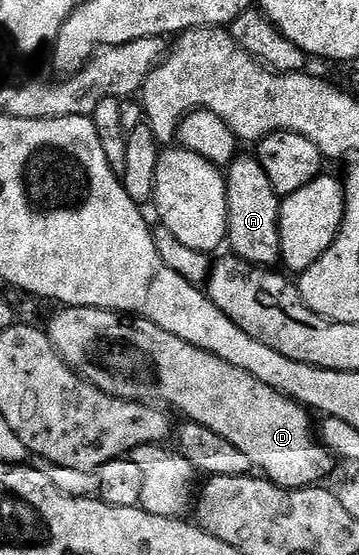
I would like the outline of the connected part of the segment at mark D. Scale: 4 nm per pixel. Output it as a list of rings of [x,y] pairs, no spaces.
[[[70,306],[57,309],[57,311],[57,314],[49,320],[48,326],[46,325],[48,339],[54,344],[58,356],[64,358],[64,363],[71,370],[75,370],[87,382],[94,383],[100,390],[104,390],[107,394],[113,394],[116,398],[124,398],[127,402],[146,402],[149,404],[161,402],[165,407],[171,408],[173,411],[181,410],[184,413],[183,417],[187,421],[202,424],[206,428],[210,428],[210,432],[218,432],[218,436],[230,440],[230,444],[234,444],[234,448],[238,448],[238,452],[242,452],[242,456],[246,456],[249,467],[256,469],[257,466],[260,469],[257,471],[263,477],[269,478],[274,484],[278,484],[287,490],[301,490],[304,486],[315,486],[323,483],[325,481],[323,478],[331,472],[334,458],[327,447],[324,446],[324,443],[321,442],[317,431],[315,429],[312,431],[313,415],[300,403],[294,401],[293,398],[286,397],[282,392],[278,392],[274,388],[262,384],[254,376],[250,376],[250,372],[242,372],[242,368],[234,368],[234,364],[226,364],[226,360],[218,360],[218,356],[186,344],[186,340],[158,328],[158,324],[154,324],[149,318],[138,318],[131,314],[121,314],[118,310],[99,310],[89,306]]]

